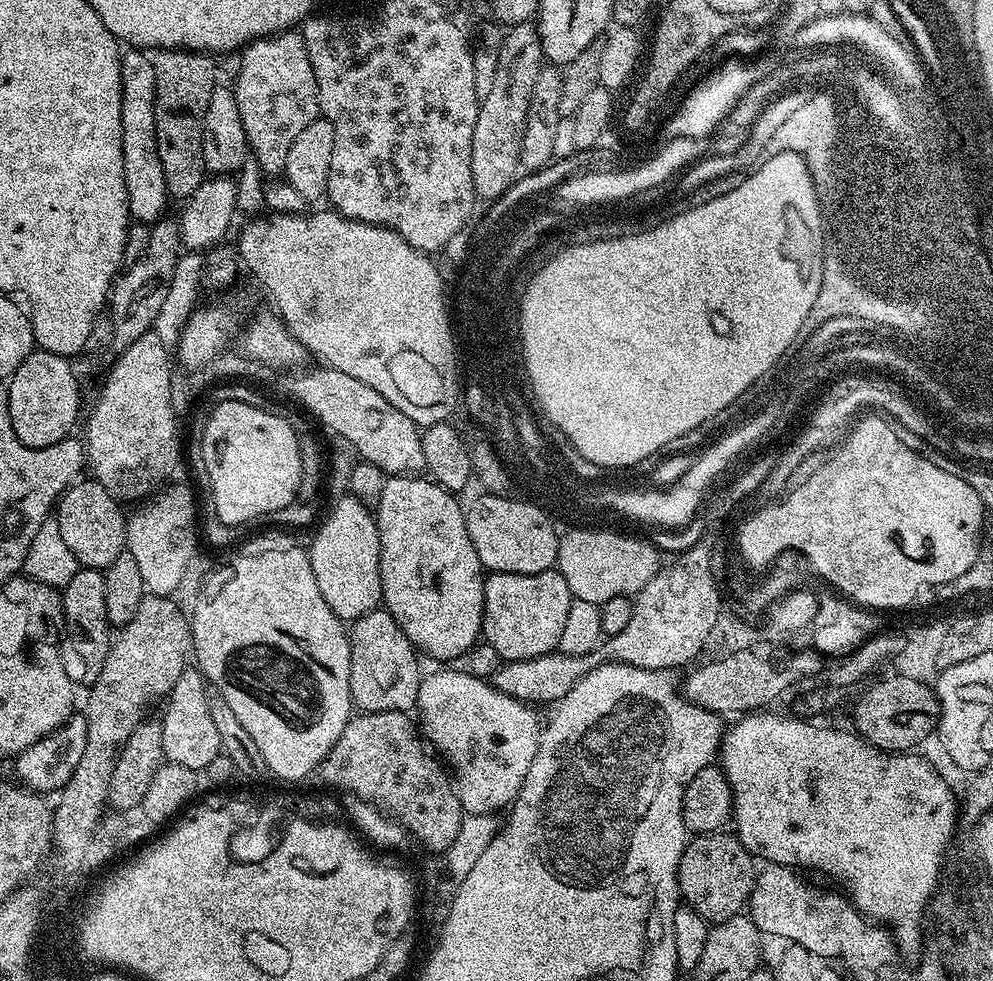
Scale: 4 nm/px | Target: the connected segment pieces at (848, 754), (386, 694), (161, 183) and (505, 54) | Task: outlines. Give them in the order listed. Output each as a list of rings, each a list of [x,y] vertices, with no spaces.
[[[757,710],[739,717],[736,725],[729,727],[720,742],[718,753],[719,767],[724,769],[724,776],[732,788],[732,815],[734,817],[734,835],[753,857],[764,859],[768,864],[787,864],[797,869],[817,868],[828,876],[844,883],[843,891],[861,916],[877,925],[889,924],[896,935],[896,944],[904,952],[916,952],[920,948],[920,927],[924,924],[924,912],[929,911],[930,901],[941,879],[942,865],[946,853],[953,843],[957,827],[958,796],[947,784],[948,780],[932,767],[924,756],[908,752],[883,752],[867,740],[859,738],[855,731],[843,732],[840,728],[819,728],[816,722],[809,722],[799,715],[775,716],[772,710]]]
[[[386,610],[367,612],[351,625],[348,641],[350,642],[350,694],[353,705],[360,712],[411,713],[416,707],[422,671],[420,672],[420,664],[416,661],[417,649],[412,647],[410,638],[402,634],[402,626],[398,626],[398,622],[394,622],[394,618]]]
[[[129,47],[120,57],[120,69],[122,70],[122,170],[128,191],[128,214],[135,223],[151,226],[167,213],[164,211],[167,210],[168,204],[170,205],[156,141],[154,62],[147,51]]]
[[[532,22],[511,25],[503,33],[498,48],[498,70],[494,70],[490,94],[481,99],[478,122],[474,122],[470,174],[474,178],[474,190],[481,201],[496,200],[518,179],[522,134],[526,130],[530,94],[534,94],[534,82],[538,82],[538,74],[545,67],[539,27]]]

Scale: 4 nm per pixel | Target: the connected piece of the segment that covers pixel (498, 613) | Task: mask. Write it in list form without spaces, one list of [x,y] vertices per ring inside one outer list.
[[[555,570],[538,574],[510,574],[509,572],[488,572],[484,577],[484,627],[482,636],[490,646],[494,646],[501,661],[529,660],[546,656],[557,651],[559,638],[565,629],[570,606],[574,597],[566,578]]]

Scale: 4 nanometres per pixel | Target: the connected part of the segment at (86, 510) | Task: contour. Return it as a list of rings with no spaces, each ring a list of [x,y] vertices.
[[[81,478],[65,490],[54,508],[54,518],[62,532],[67,549],[77,559],[81,568],[108,568],[118,554],[126,550],[128,525],[121,501],[115,500],[99,482]]]

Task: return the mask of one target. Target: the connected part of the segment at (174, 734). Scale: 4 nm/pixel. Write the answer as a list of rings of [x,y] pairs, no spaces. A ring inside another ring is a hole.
[[[195,666],[184,667],[182,674],[178,674],[178,682],[174,682],[174,686],[168,691],[166,697],[168,709],[160,720],[162,750],[167,763],[186,766],[199,773],[201,770],[207,770],[210,762],[214,762],[214,758],[221,755],[218,730],[210,718],[209,695],[209,685],[200,669]]]

